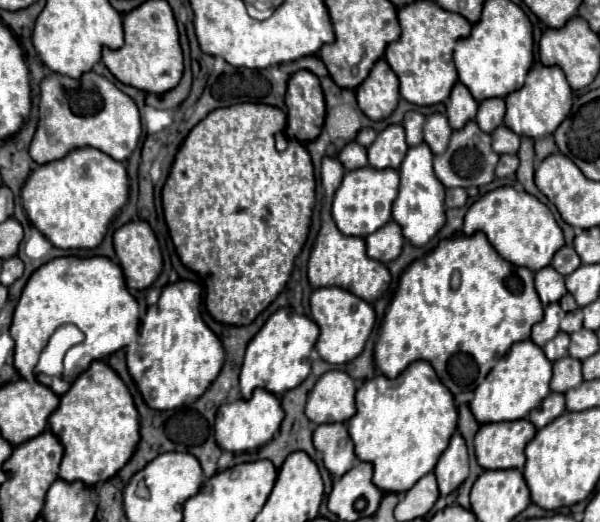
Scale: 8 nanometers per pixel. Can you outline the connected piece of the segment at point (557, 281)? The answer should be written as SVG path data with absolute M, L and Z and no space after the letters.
M544 267L542 271L536 271L536 291L540 295L540 301L544 305L560 301L560 297L566 293L564 277L554 267Z

